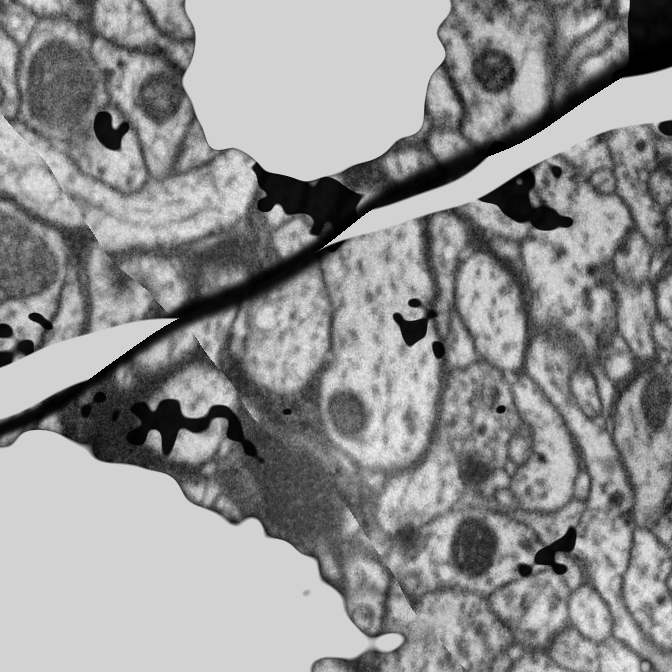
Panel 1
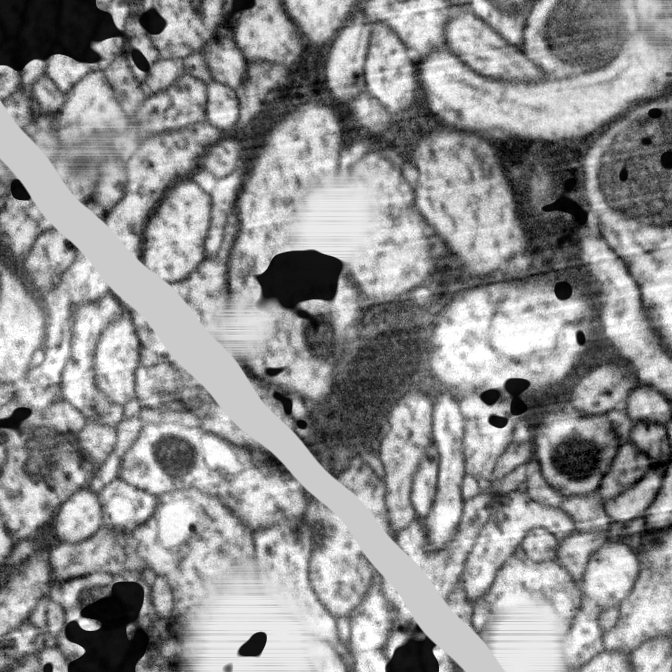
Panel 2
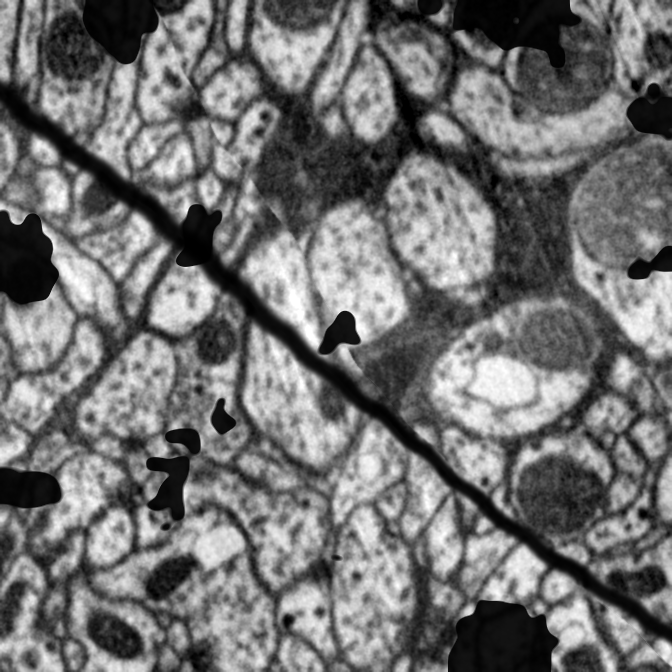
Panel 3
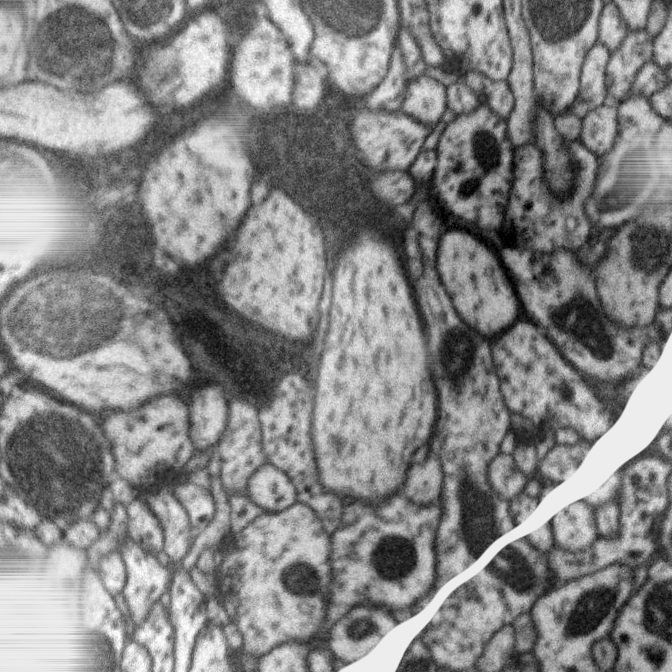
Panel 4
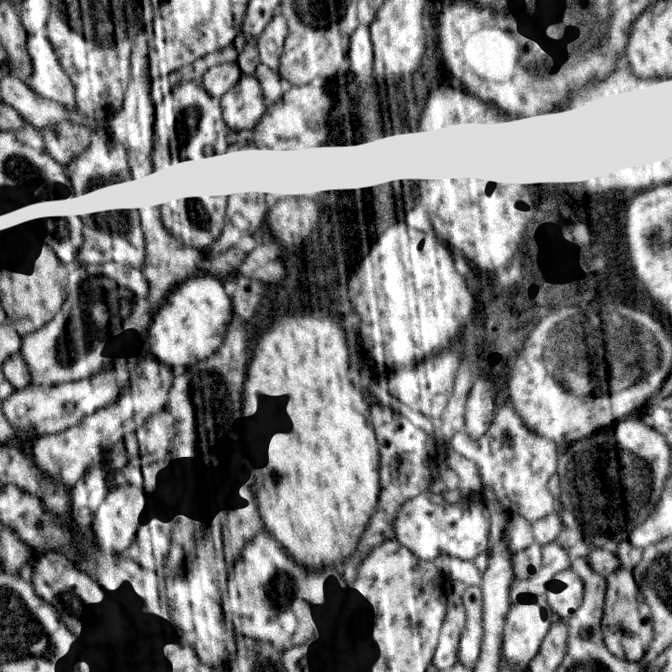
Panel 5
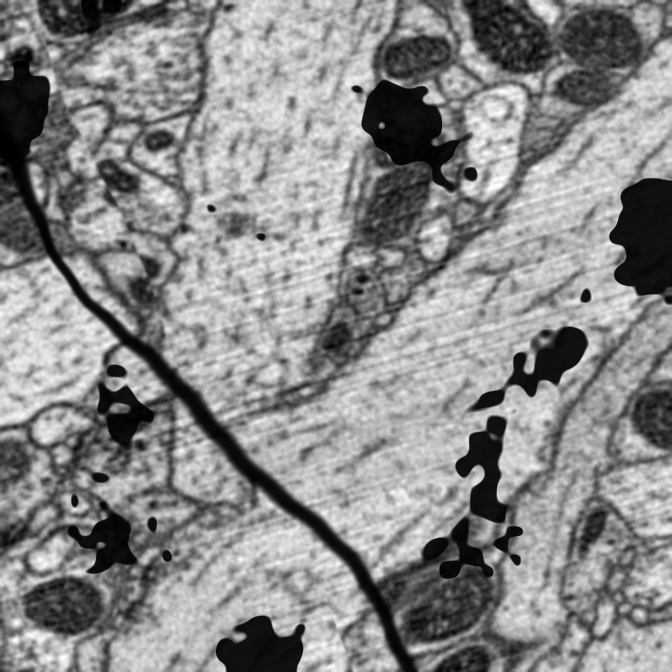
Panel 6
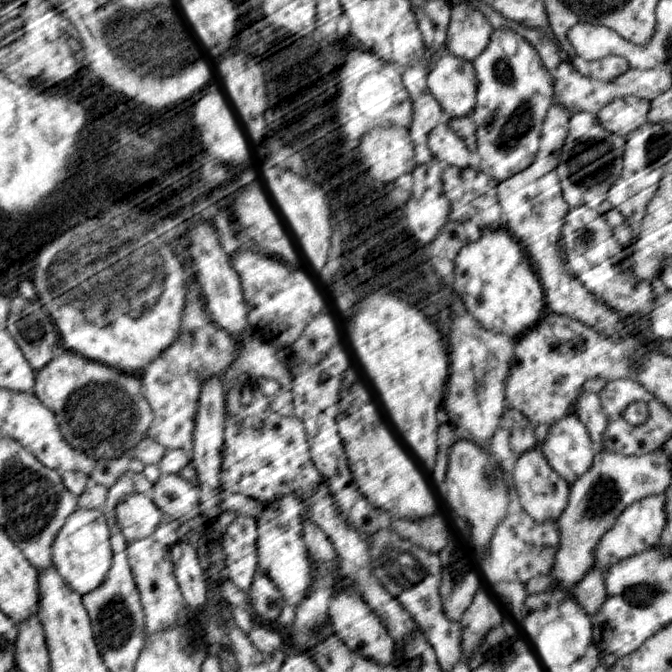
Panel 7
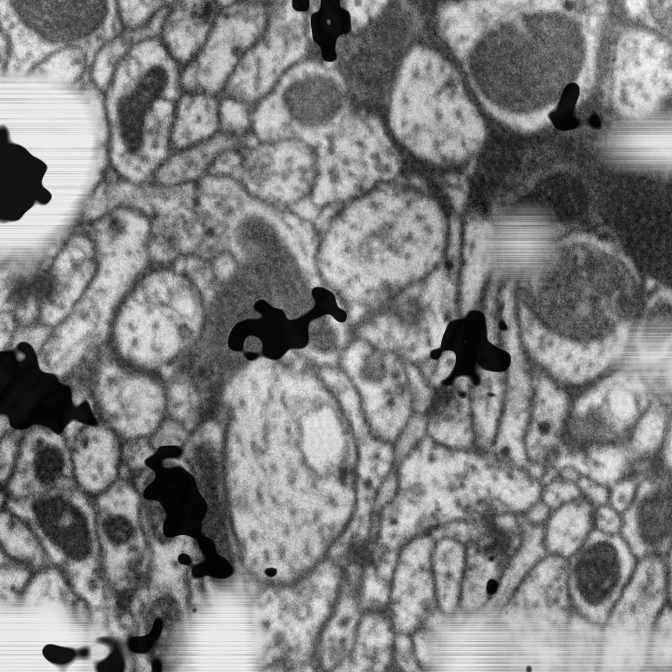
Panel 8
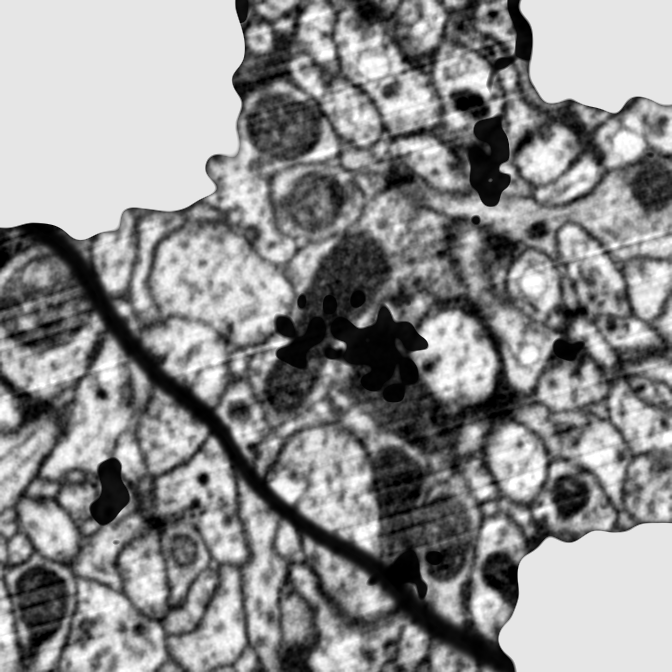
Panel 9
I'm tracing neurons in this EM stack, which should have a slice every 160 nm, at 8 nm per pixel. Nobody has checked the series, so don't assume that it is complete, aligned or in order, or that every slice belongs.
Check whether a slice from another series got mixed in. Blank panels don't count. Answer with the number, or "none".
6

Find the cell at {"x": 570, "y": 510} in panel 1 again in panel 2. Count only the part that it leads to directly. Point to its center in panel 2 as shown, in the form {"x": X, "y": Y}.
{"x": 98, "y": 440}

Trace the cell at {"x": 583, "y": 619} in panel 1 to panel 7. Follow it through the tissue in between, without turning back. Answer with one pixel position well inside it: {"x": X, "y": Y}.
{"x": 567, "y": 448}

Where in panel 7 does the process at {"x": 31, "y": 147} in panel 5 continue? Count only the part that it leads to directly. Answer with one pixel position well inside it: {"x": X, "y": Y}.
{"x": 647, "y": 149}

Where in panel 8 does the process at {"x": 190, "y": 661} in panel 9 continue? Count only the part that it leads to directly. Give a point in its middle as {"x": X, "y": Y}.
{"x": 413, "y": 605}

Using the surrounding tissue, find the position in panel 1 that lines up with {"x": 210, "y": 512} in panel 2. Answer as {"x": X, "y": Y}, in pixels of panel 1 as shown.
{"x": 443, "y": 602}

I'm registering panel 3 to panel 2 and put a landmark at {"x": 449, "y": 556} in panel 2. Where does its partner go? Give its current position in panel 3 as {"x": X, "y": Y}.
{"x": 448, "y": 606}

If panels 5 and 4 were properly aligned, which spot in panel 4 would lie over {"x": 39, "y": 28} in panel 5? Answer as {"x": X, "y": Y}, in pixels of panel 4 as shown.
{"x": 603, "y": 23}

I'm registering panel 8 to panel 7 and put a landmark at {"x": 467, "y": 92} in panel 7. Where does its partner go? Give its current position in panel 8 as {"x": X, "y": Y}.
{"x": 184, "y": 117}

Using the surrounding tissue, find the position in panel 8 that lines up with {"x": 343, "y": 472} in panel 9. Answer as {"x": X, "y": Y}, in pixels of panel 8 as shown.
{"x": 273, "y": 436}

